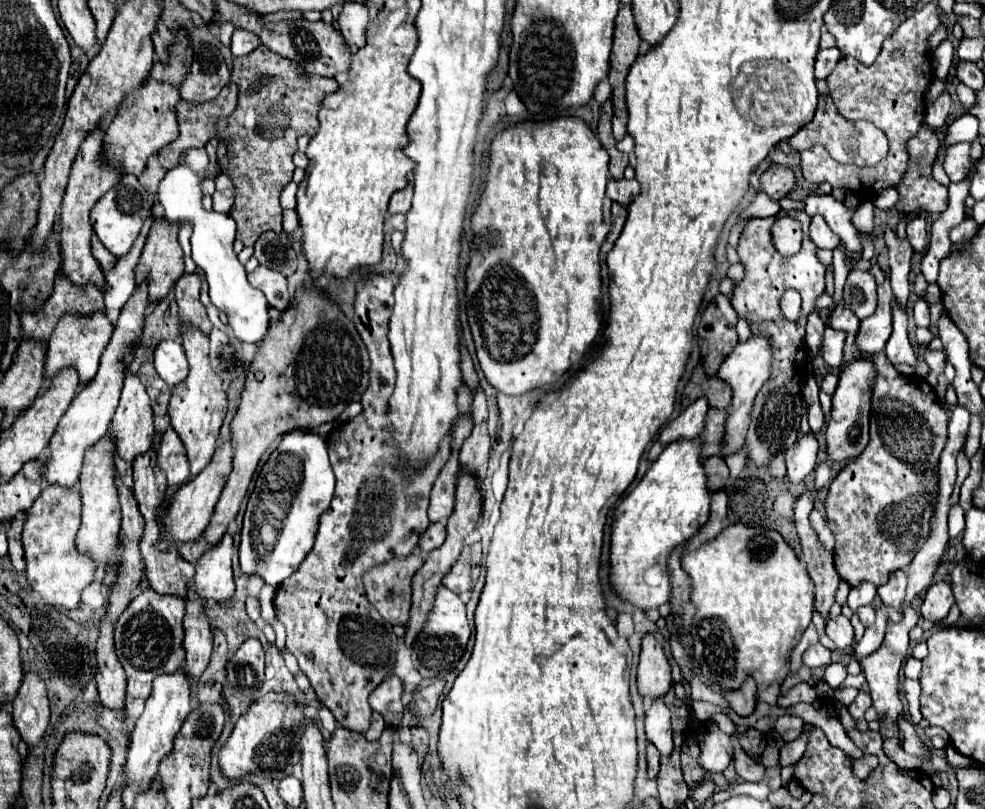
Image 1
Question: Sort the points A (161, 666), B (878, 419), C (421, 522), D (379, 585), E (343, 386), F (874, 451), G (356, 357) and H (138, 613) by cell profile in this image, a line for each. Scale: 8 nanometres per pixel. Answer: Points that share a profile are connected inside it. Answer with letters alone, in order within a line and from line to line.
A H
B F
C
D
E G

